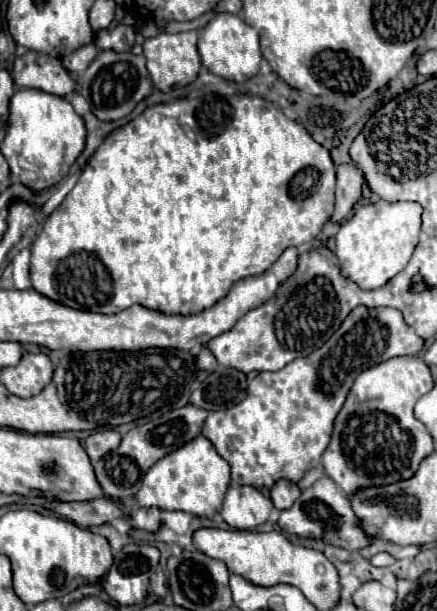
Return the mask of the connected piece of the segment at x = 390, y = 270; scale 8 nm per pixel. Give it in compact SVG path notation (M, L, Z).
M379 200L359 208L353 218L341 224L335 240L335 256L341 264L341 276L355 282L363 290L381 288L395 274L399 274L417 246L421 230L421 206L415 202L395 202L389 204Z

